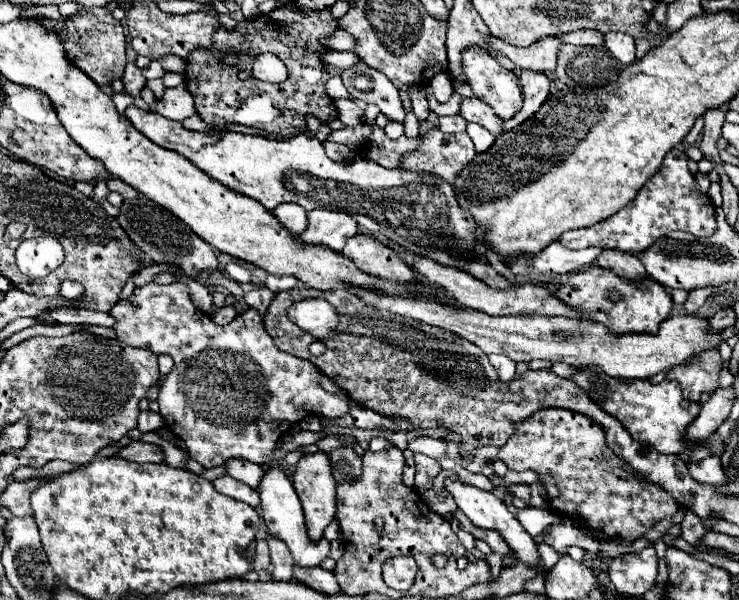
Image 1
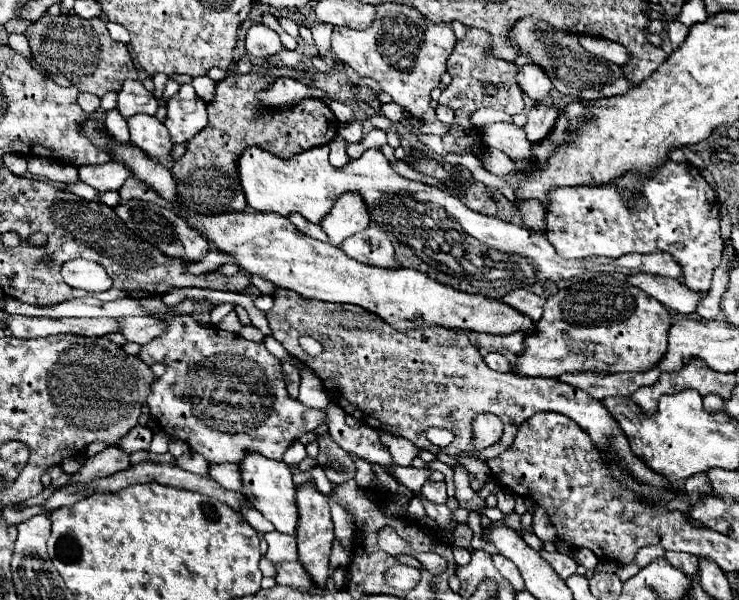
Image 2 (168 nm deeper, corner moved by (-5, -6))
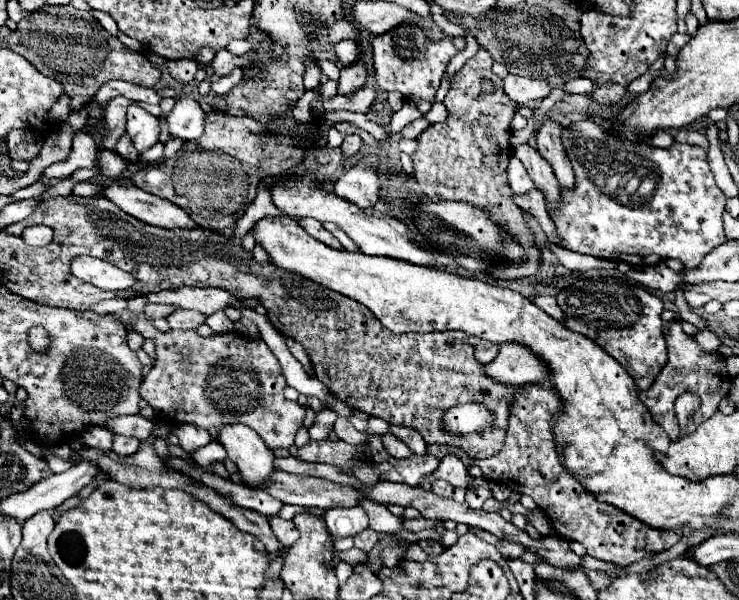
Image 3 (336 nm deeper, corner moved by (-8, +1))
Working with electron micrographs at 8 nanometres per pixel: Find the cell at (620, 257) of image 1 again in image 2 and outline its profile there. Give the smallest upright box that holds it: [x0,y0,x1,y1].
[627,274,707,314]

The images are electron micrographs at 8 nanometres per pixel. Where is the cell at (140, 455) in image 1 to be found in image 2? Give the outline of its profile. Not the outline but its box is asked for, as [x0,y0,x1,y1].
[71,446,129,482]

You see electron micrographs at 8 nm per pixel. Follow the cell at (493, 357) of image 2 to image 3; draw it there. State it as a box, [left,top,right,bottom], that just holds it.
[476,341,500,365]

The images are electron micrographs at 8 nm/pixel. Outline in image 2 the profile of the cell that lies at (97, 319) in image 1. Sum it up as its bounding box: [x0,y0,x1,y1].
[121,316,165,342]

